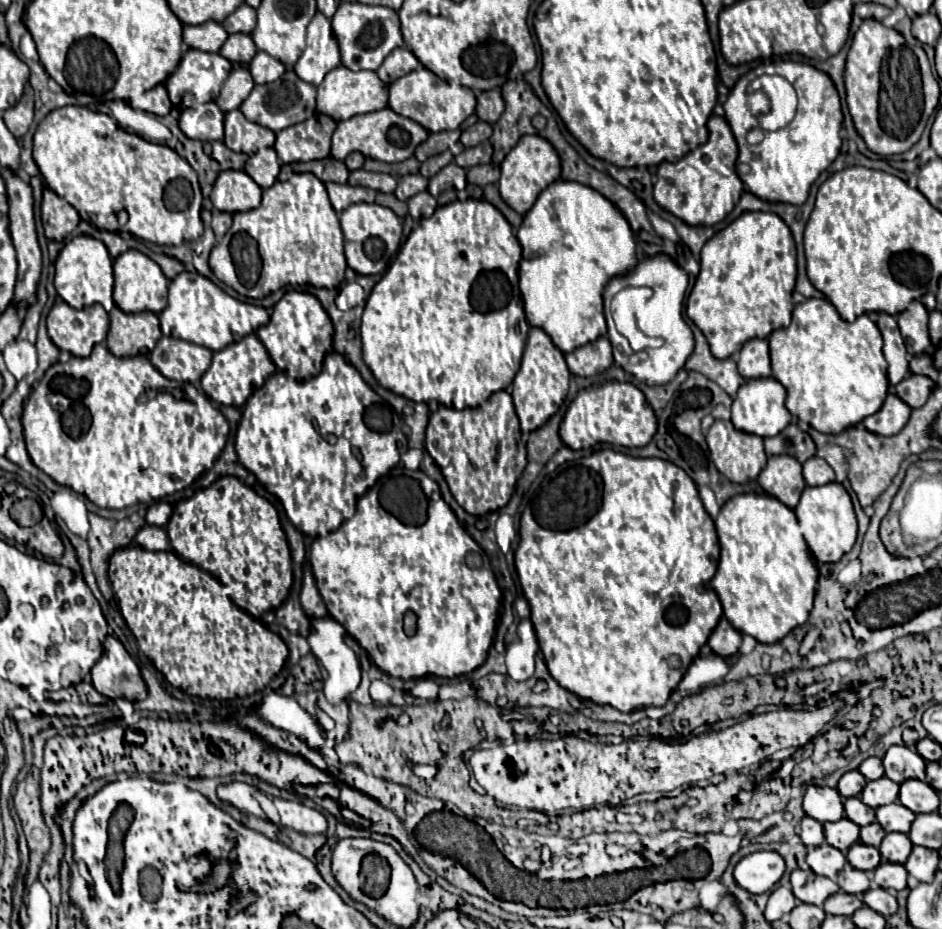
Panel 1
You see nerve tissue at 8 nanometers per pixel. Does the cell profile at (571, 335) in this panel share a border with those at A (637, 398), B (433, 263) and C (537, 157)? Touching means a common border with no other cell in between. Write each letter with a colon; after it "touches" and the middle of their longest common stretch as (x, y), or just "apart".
A: apart
B: touches (518, 281)
C: touches (539, 194)

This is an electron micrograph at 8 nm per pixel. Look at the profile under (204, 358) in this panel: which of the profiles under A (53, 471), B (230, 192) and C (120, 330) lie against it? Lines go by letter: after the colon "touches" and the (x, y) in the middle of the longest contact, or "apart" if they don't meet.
A: touches (168, 377)
B: apart
C: touches (155, 345)

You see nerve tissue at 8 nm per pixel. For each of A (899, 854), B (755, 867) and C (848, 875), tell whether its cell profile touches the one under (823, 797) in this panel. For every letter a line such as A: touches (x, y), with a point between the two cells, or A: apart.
A: apart
B: apart
C: apart

